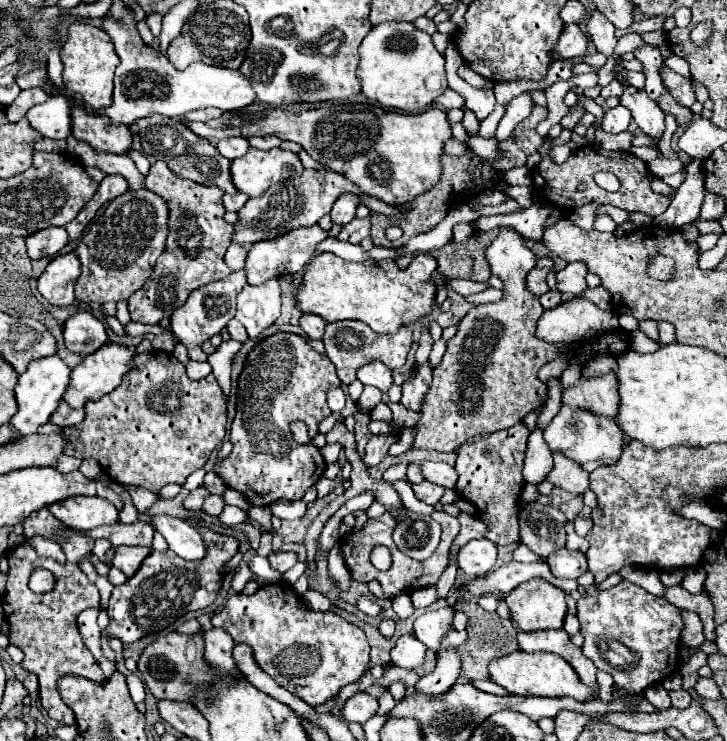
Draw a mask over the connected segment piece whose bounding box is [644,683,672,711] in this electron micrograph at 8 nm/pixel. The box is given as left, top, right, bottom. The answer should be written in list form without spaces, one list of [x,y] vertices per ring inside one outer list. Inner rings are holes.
[[[658,683],[656,687],[650,687],[650,689],[646,689],[644,691],[644,695],[646,695],[646,699],[656,707],[656,709],[660,709],[660,711],[666,711],[666,709],[670,709],[672,705],[670,705],[670,697],[668,697],[668,691],[664,691],[664,687]]]

